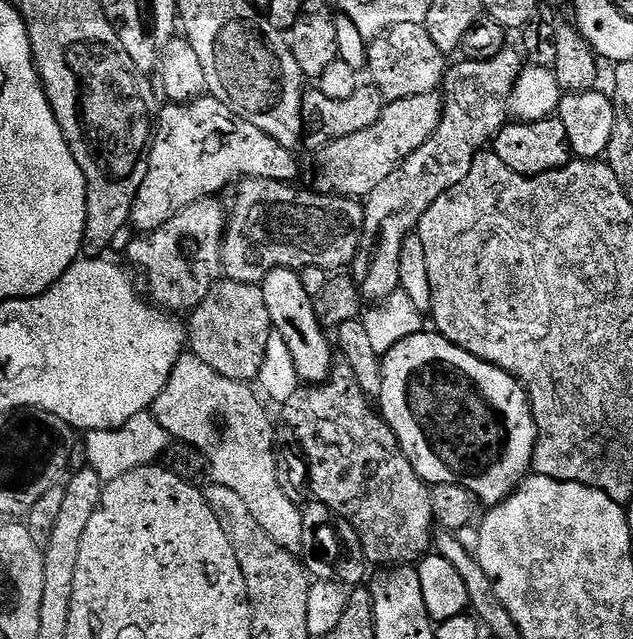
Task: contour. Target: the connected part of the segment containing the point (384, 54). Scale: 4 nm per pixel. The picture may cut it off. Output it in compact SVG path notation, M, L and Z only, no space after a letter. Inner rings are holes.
M398 24L380 37L371 39L368 45L367 76L371 85L382 92L388 102L406 100L406 96L426 96L435 94L444 85L446 55L430 40L423 24Z

